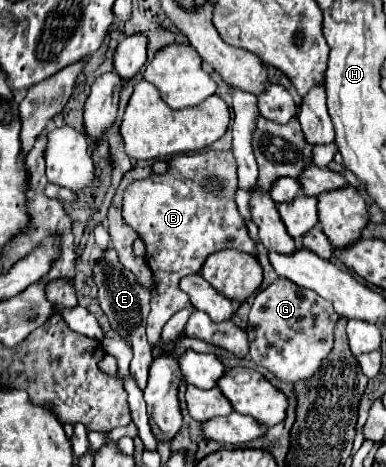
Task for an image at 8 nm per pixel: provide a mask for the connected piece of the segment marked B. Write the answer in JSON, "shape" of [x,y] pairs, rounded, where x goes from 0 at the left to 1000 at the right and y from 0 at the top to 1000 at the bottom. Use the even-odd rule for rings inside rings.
{"shape":[[[534,323],[446,336],[425,375],[347,388],[321,409],[316,465],[373,512],[378,559],[404,602],[404,636],[389,636],[394,662],[378,696],[389,739],[409,734],[425,692],[492,649],[461,615],[477,589],[518,585],[534,550],[570,533],[617,533],[663,546],[658,516],[642,507],[632,469],[606,435],[611,405],[617,375],[606,332],[591,323]]]}

